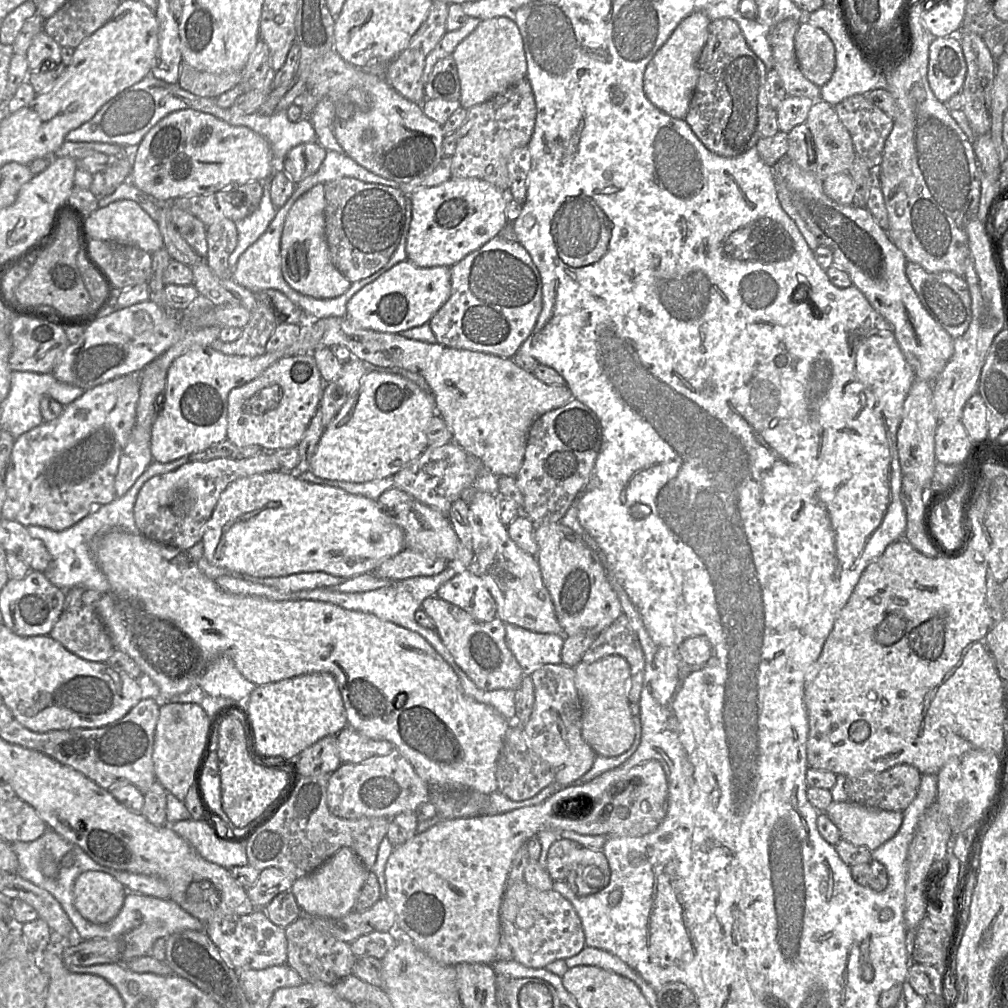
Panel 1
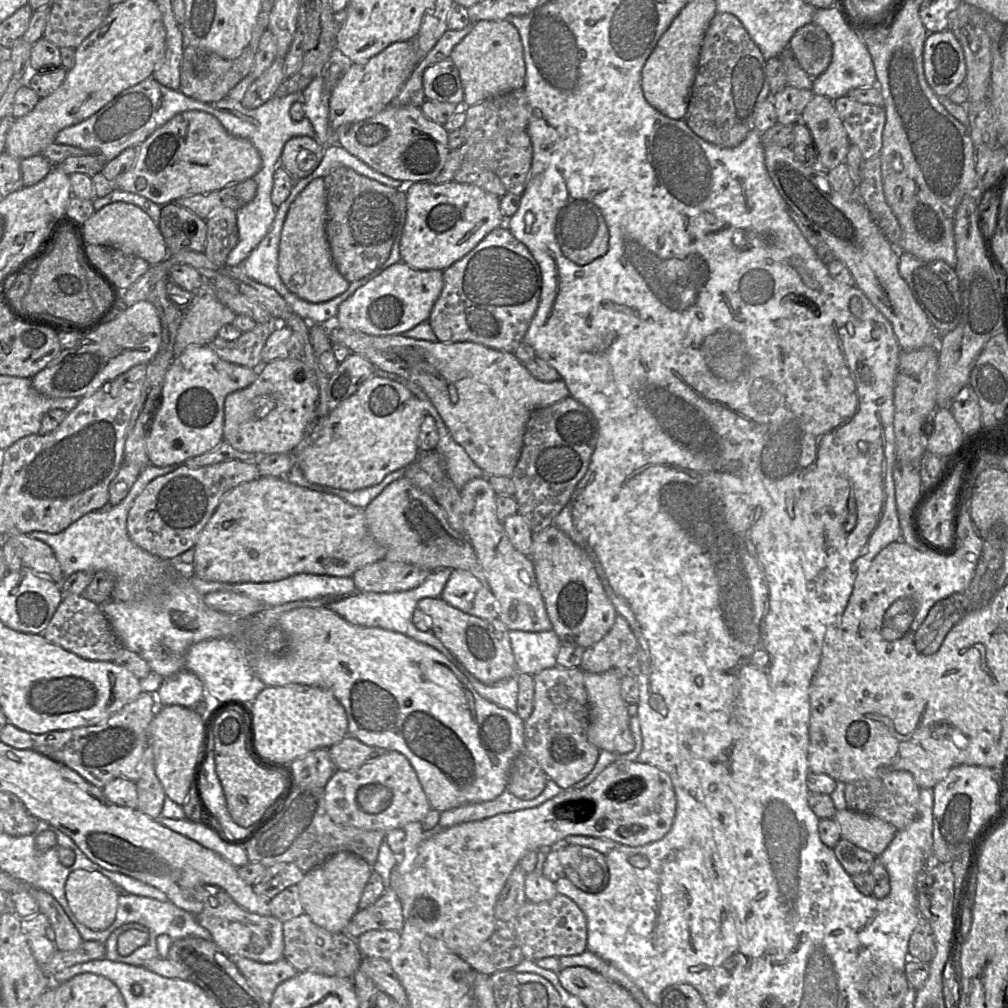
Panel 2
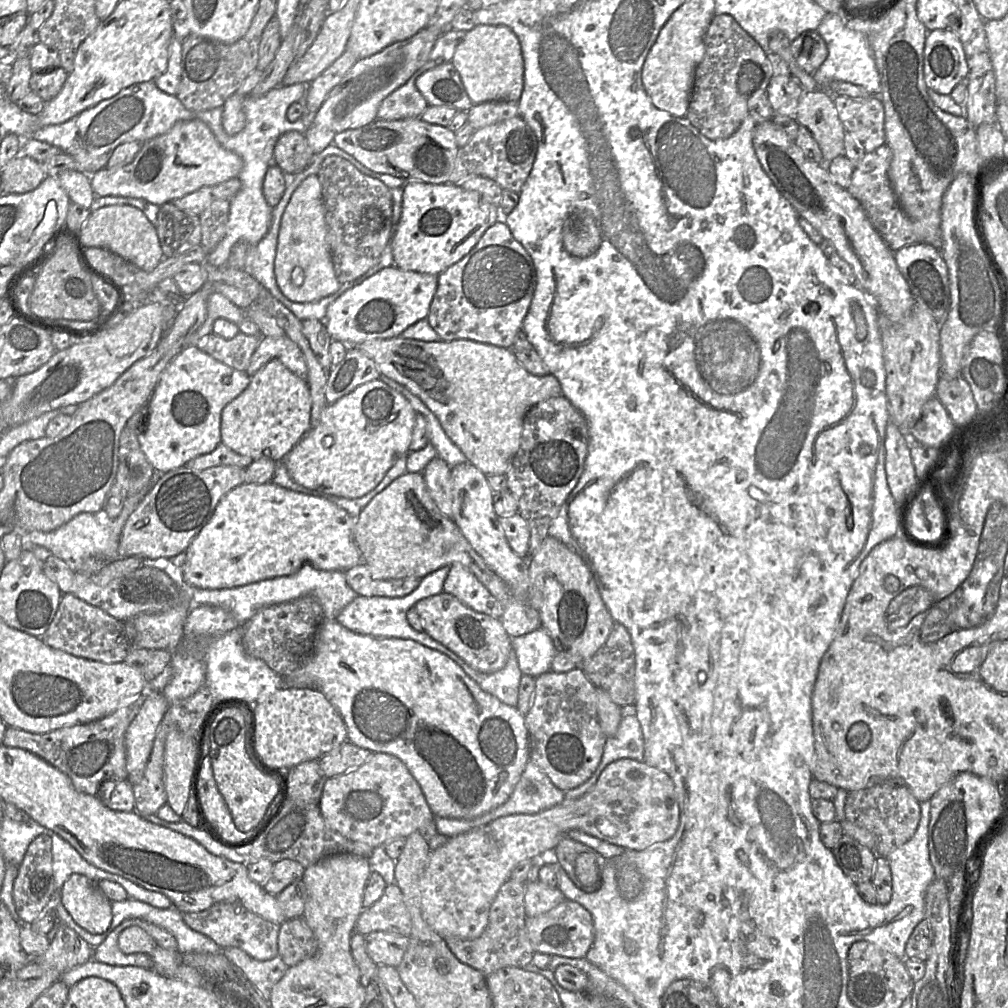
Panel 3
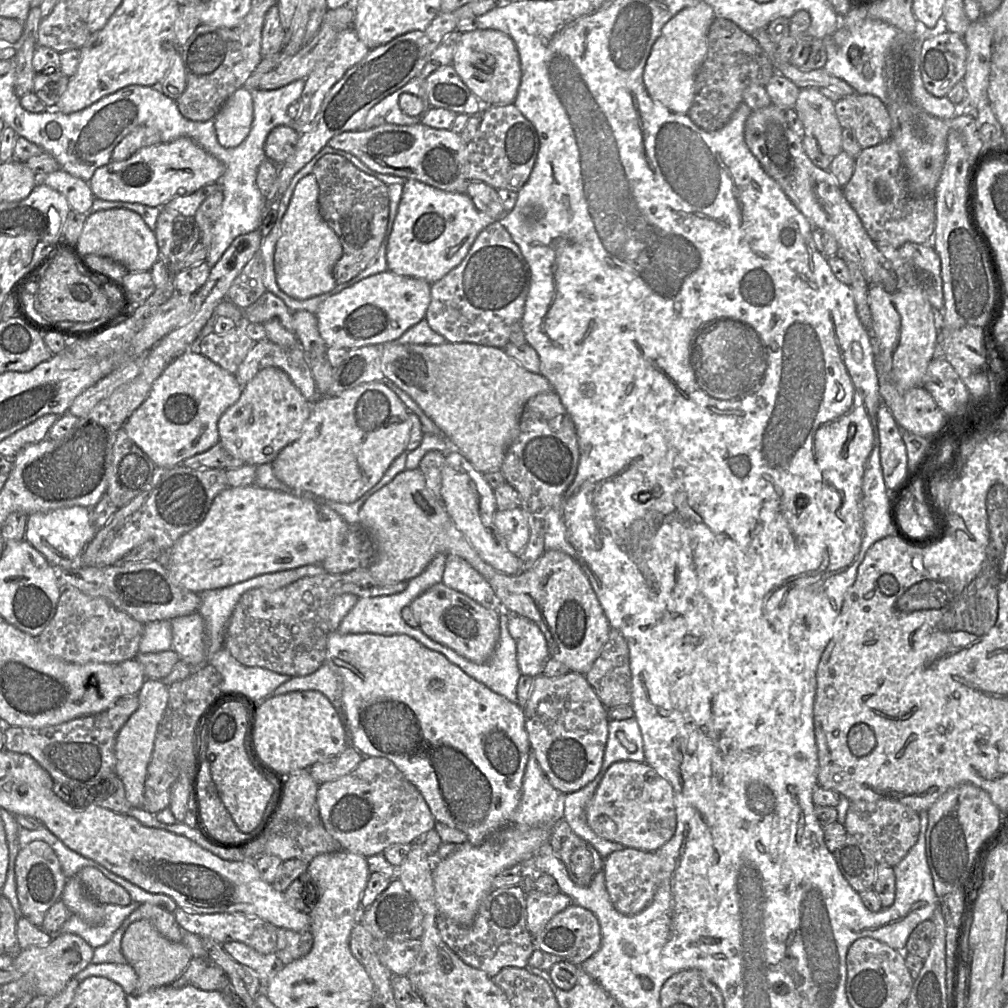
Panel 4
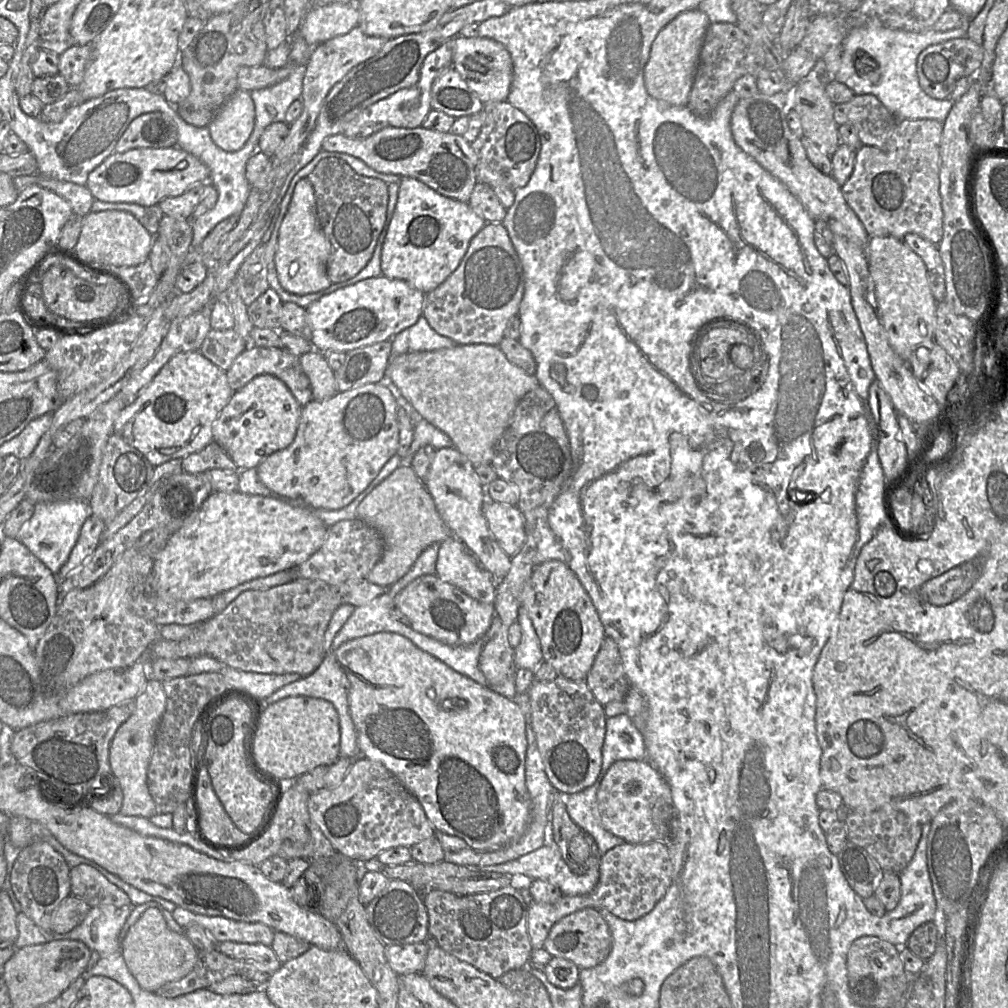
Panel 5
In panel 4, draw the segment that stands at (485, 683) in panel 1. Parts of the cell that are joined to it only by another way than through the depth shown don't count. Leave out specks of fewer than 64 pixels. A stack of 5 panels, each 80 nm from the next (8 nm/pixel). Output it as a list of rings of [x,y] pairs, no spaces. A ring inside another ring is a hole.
[[[442,582],[419,595],[409,606],[419,623],[419,629],[430,639],[474,663],[485,663],[493,656],[500,636],[499,612],[485,608]]]

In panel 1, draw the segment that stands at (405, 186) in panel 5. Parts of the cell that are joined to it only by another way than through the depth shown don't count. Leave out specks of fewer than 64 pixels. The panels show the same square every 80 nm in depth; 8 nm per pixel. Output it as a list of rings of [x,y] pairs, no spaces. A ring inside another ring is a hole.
[[[453,178],[434,187],[421,188],[408,198],[412,201],[412,221],[406,243],[407,260],[421,268],[452,267],[469,253],[479,249],[508,223],[508,194],[494,185],[476,178]]]

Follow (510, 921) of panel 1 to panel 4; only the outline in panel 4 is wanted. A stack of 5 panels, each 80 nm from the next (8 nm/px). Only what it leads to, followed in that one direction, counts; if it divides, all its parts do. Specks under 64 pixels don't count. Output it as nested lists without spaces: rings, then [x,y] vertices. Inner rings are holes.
[[[575,903],[555,914],[534,938],[535,947],[544,953],[560,956],[563,960],[581,965],[601,946],[600,924],[593,912]]]

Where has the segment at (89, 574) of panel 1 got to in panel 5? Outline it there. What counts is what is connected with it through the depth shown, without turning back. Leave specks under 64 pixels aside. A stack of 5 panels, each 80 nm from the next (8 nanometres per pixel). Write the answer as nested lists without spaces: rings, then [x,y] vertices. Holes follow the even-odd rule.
[[[86,500],[39,502],[35,504],[31,518],[22,526],[16,538],[57,575],[76,544],[84,522],[90,516],[90,507]]]

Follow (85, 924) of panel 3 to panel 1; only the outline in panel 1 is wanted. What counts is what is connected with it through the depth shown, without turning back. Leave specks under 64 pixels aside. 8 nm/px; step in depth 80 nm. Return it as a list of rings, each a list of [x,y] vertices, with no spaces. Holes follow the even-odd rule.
[[[92,870],[75,880],[73,902],[82,917],[103,925],[116,917],[127,893],[126,887],[112,875]]]

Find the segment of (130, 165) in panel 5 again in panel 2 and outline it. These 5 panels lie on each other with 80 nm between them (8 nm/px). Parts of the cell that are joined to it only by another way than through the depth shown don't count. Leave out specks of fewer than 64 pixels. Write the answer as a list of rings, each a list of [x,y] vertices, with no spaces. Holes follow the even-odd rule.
[[[185,111],[157,128],[138,146],[135,162],[126,173],[113,181],[109,181],[102,172],[91,179],[96,198],[117,189],[163,206],[183,197],[217,191],[253,178],[261,166],[261,156],[251,141],[229,134],[211,114]]]

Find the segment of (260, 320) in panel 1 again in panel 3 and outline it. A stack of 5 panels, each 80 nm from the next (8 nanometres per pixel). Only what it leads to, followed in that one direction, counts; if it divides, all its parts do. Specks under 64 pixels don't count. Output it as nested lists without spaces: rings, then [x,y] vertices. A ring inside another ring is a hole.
[[[239,332],[234,338],[225,339],[214,333],[198,341],[197,347],[216,360],[240,371],[246,371],[251,356],[264,336]]]

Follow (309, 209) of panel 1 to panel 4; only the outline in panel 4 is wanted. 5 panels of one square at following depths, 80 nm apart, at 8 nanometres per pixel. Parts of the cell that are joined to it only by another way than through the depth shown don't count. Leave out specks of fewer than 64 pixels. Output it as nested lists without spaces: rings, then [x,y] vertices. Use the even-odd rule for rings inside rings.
[[[312,174],[296,185],[282,218],[274,252],[274,272],[279,288],[288,296],[305,300],[331,291],[337,283],[332,271],[342,255],[338,237],[323,220],[318,204],[319,187]]]

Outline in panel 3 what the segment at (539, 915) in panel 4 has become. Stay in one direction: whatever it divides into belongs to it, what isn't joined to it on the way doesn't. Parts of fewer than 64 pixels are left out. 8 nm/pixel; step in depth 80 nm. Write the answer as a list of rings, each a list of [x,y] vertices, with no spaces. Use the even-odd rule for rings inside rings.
[[[539,880],[526,883],[524,902],[527,917],[545,913],[565,899],[558,887],[550,887]]]

